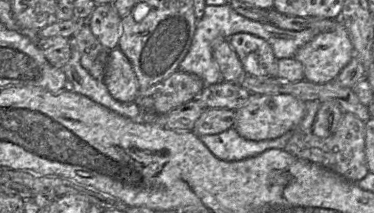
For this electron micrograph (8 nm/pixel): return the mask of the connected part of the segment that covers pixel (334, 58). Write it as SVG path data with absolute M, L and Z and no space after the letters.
M338 26L333 31L316 35L296 52L294 58L304 67L304 80L325 84L336 80L353 57L348 32L343 26Z

